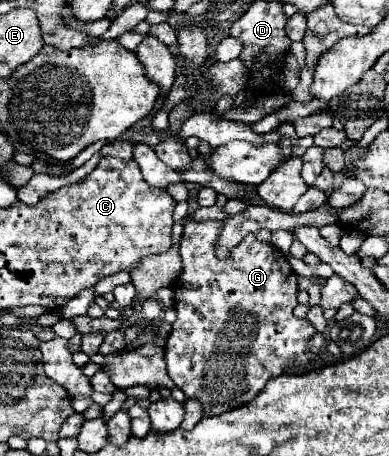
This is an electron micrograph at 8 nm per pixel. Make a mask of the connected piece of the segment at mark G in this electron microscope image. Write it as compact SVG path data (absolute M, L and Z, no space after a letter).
M188 221L186 223L186 229L184 229L184 235L182 235L182 241L180 241L180 257L182 257L182 273L180 273L180 279L178 283L174 285L174 293L176 293L176 301L174 301L174 307L178 311L178 317L176 321L172 323L172 333L168 335L168 341L166 341L166 371L168 371L168 377L174 381L174 385L178 389L184 391L186 397L196 397L200 399L202 403L202 409L204 409L204 415L220 415L224 411L230 411L230 409L236 409L248 401L252 401L256 397L256 393L266 385L268 379L272 377L278 377L282 373L288 373L288 375L298 375L298 373L306 373L308 367L310 367L310 361L314 361L314 353L308 349L308 341L310 337L316 333L316 329L312 327L312 323L308 319L298 319L294 317L294 307L298 305L296 301L296 293L298 293L298 281L296 281L296 275L286 259L286 255L282 253L280 255L280 249L276 249L272 243L262 243L258 241L254 235L246 235L244 241L232 251L232 255L228 259L218 259L216 253L214 253L214 243L218 239L218 233L222 229L222 221L202 221L202 223L196 223L196 221Z

